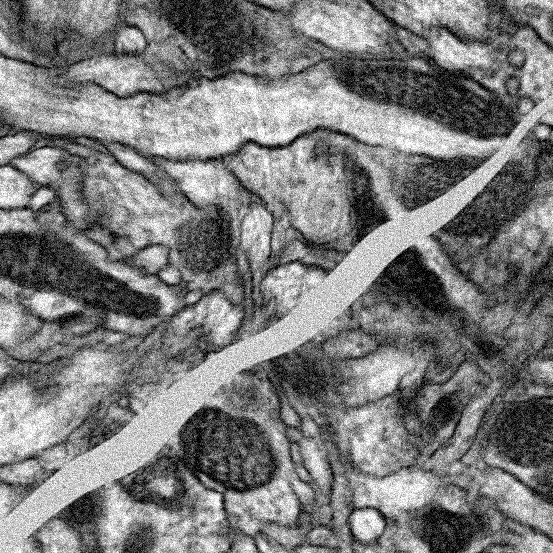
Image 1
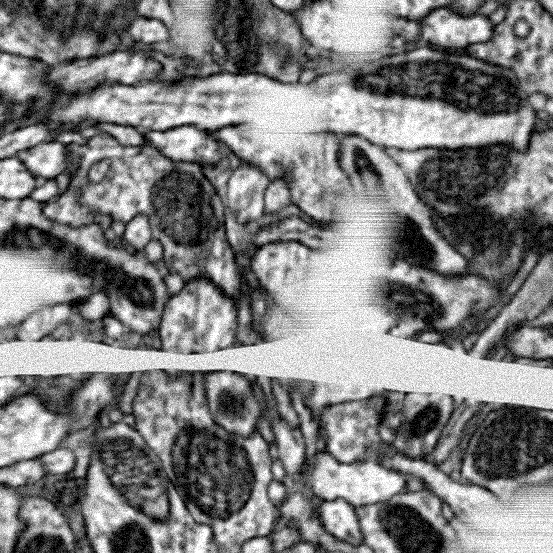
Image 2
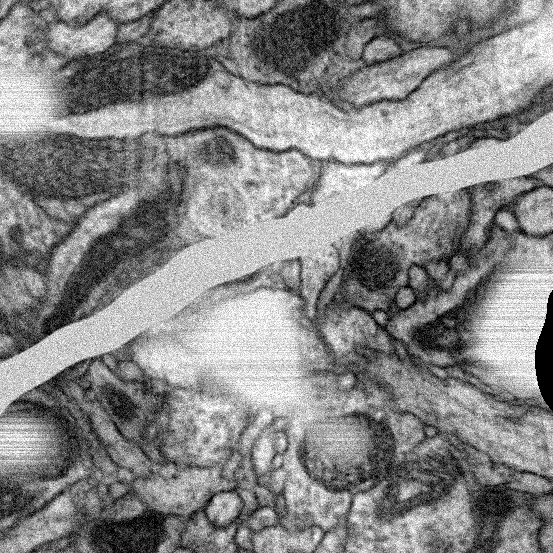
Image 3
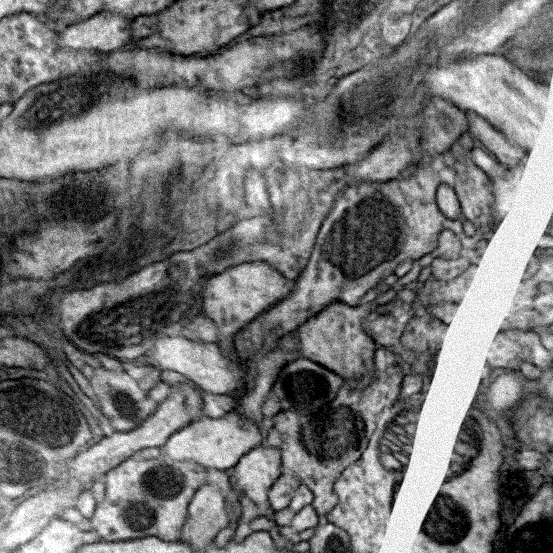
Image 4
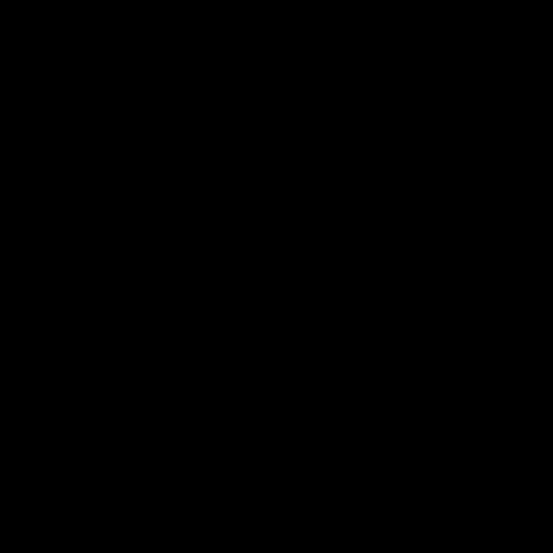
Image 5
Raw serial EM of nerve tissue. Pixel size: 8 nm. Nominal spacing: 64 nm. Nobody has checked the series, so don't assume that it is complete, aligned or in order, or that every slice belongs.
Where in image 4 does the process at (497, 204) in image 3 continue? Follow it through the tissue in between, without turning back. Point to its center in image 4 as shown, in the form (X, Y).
(505, 194)

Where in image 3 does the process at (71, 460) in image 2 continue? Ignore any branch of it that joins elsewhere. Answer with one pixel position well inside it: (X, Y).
(489, 474)

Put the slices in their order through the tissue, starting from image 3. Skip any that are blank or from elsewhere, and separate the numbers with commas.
3, 1, 2, 4

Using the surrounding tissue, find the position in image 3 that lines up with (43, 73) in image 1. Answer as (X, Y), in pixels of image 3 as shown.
(483, 47)

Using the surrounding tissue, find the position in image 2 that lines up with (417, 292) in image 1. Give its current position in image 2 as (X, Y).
(414, 255)

